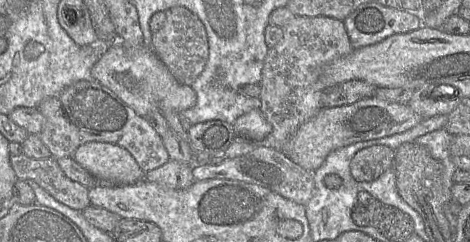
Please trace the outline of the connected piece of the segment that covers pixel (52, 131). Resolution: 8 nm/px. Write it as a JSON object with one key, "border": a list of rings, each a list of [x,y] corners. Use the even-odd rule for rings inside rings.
{"border":[[[96,80],[78,81],[42,101],[37,109],[44,116],[43,128],[38,136],[55,159],[73,158],[77,148],[85,143],[104,142],[125,148],[144,173],[170,160],[162,137],[149,122]]]}

